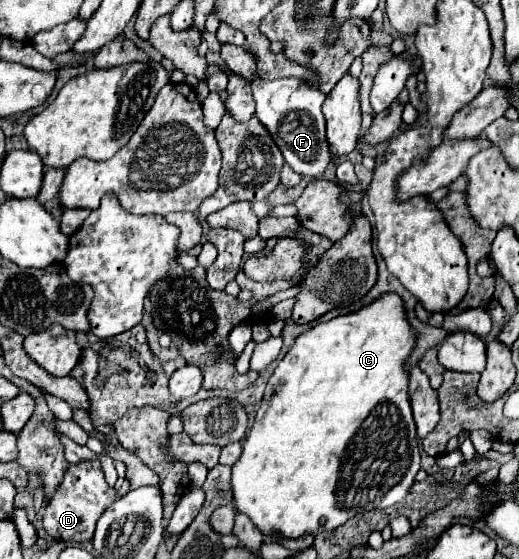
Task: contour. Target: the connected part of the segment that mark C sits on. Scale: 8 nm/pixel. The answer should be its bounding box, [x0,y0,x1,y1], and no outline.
[231,293,419,539]

